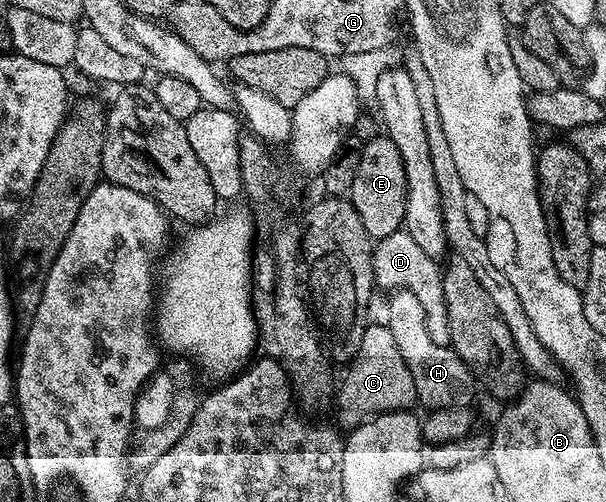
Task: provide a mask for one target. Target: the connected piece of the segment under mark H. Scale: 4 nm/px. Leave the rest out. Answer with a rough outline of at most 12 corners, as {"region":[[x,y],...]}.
{"region":[[405,288],[386,323],[417,401],[471,405],[473,374],[430,338],[422,302]]}

